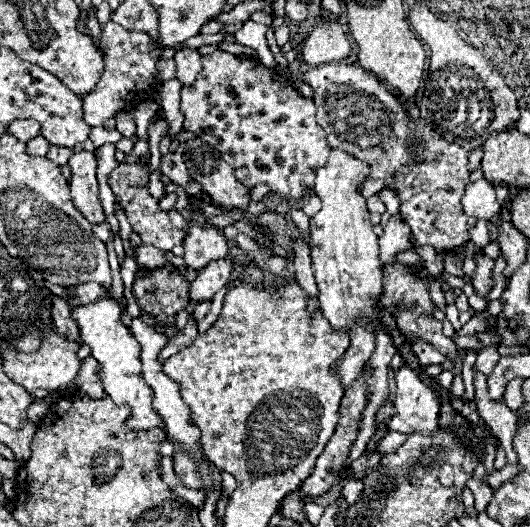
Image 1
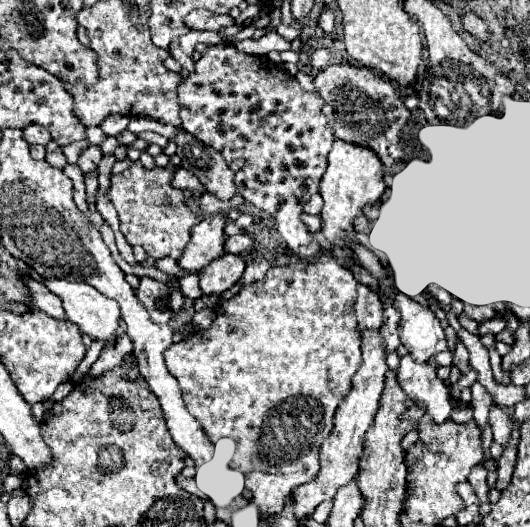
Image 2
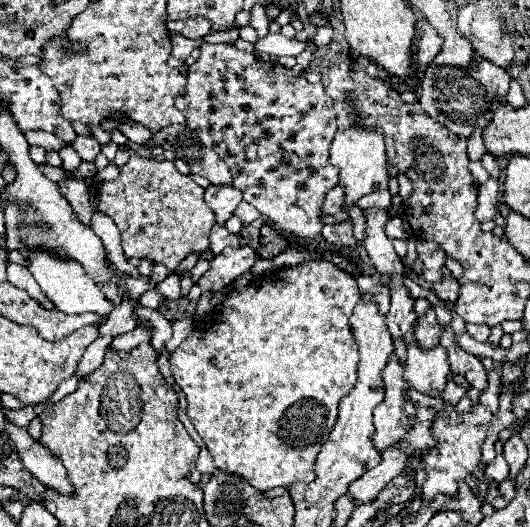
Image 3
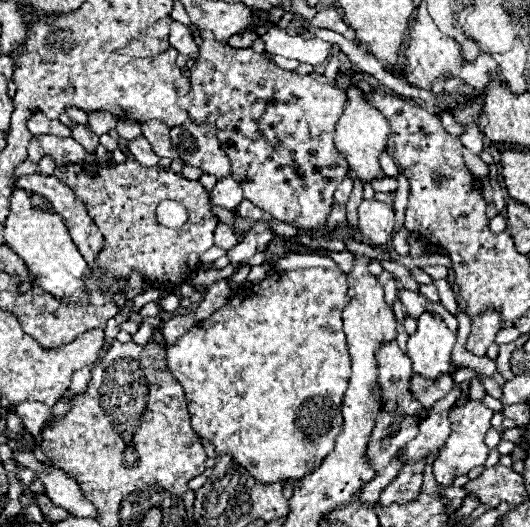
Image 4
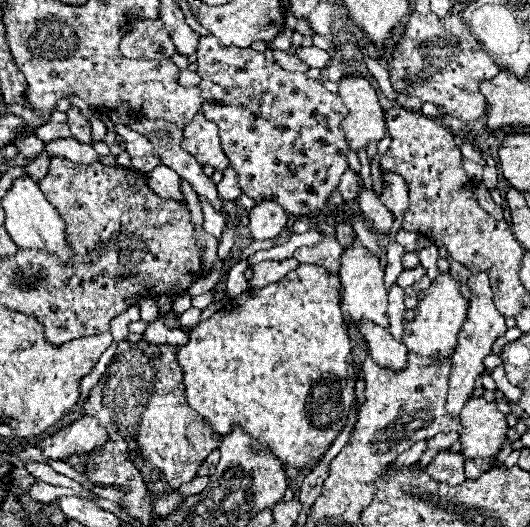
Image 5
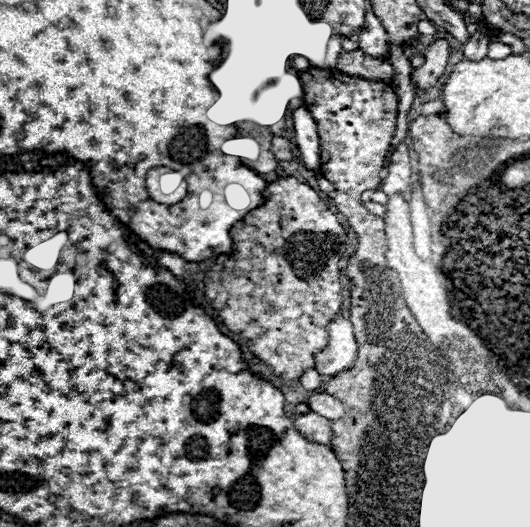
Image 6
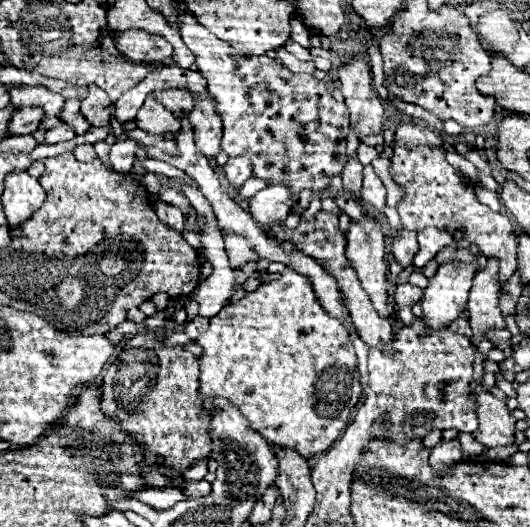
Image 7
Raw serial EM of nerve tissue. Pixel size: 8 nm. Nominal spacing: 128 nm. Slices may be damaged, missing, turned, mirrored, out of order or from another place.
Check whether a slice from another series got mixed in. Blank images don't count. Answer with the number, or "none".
6

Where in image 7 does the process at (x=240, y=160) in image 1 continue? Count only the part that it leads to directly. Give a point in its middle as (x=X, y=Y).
(x=291, y=127)

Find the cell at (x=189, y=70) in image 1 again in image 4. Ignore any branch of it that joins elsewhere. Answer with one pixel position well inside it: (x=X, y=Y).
(x=180, y=38)

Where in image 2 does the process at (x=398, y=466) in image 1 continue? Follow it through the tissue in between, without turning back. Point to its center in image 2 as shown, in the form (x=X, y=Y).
(x=445, y=454)

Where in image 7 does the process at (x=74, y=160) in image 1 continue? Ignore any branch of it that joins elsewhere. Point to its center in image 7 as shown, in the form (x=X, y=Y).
(x=70, y=114)

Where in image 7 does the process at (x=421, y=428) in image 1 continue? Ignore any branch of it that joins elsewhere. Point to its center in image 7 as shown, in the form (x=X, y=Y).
(x=447, y=294)

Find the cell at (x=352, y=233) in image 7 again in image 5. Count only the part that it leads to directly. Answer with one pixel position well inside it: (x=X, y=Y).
(x=364, y=295)

